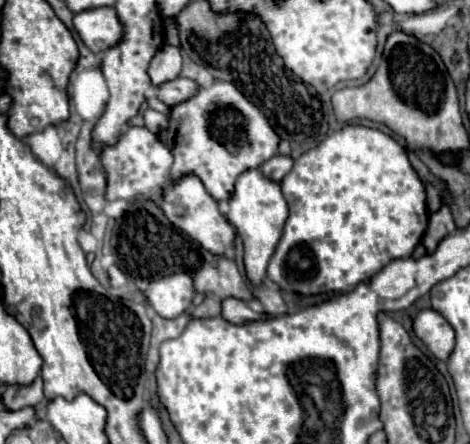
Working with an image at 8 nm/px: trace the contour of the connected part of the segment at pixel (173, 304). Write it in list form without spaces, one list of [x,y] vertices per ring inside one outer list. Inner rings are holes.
[[[178,272],[150,282],[144,294],[156,314],[160,314],[162,318],[176,318],[184,310],[192,308],[194,286],[190,274]]]

